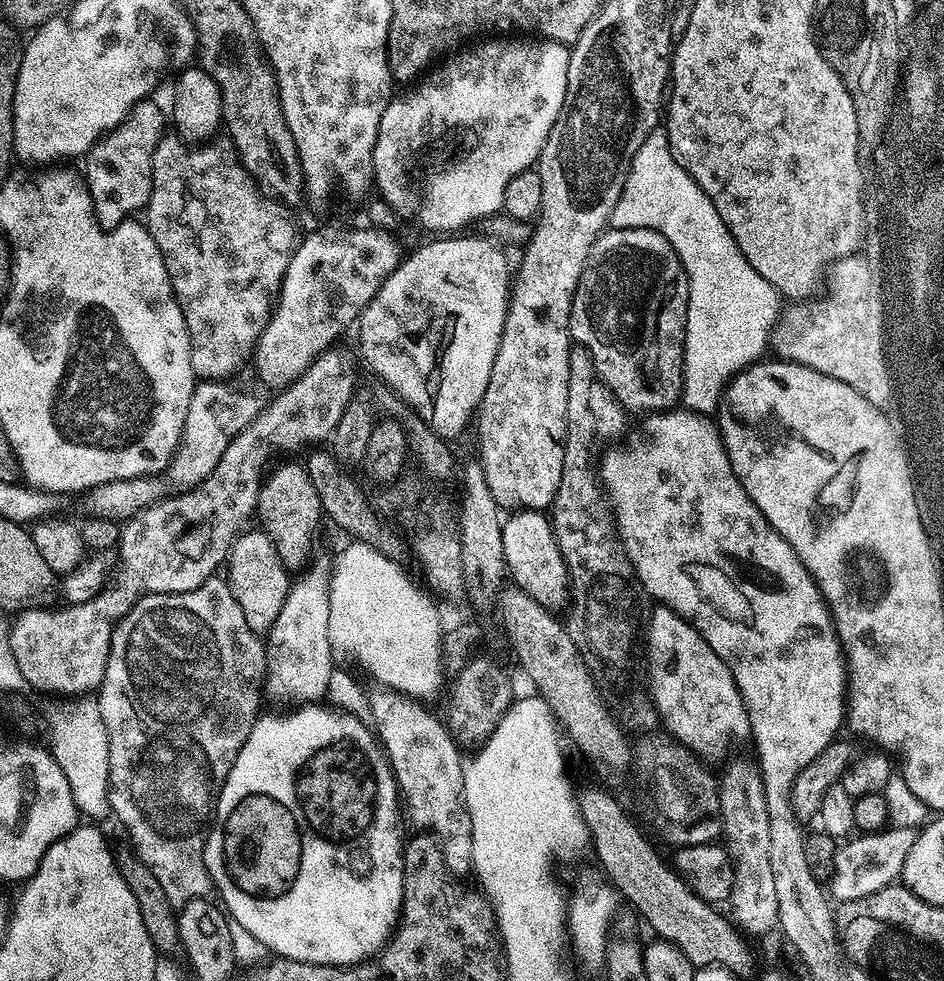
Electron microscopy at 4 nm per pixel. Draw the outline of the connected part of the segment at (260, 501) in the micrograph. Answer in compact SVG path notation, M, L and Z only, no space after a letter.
M303 463L284 464L281 468L274 468L260 485L254 516L260 519L259 527L270 538L284 567L289 570L303 569L312 556L312 543L316 540L316 531L322 521L318 491L314 490L314 484Z

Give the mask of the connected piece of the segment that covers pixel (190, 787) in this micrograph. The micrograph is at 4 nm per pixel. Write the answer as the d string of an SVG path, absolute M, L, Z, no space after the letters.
M213 578L189 592L150 592L147 596L141 596L127 614L119 617L118 623L120 625L113 627L110 632L110 643L106 648L108 665L98 689L100 717L108 735L108 807L111 815L116 815L124 823L124 828L132 839L131 847L140 861L150 870L154 870L154 878L158 878L162 890L166 890L166 898L170 898L172 904L183 906L191 900L207 897L213 891L212 879L204 861L204 847L208 841L209 827L216 814L216 803L222 786L232 772L234 762L240 757L242 746L248 741L250 730L255 727L262 712L260 696L262 700L264 676L268 672L266 644L257 633L250 630L250 626L246 626L246 618L242 618L242 606L234 602L234 594L224 578Z

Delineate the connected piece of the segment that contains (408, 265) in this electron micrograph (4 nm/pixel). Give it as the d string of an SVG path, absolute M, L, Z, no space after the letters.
M466 234L432 238L413 256L405 255L358 321L360 352L373 374L385 380L389 384L385 385L441 438L456 436L467 424L469 427L480 407L490 370L494 370L510 291L510 268L508 272L503 250L480 236L462 235Z

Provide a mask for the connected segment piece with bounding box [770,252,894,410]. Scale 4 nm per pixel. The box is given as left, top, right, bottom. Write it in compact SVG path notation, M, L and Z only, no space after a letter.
M870 252L860 255L844 256L829 265L824 280L828 290L825 296L789 303L792 305L789 308L787 305L779 313L770 333L770 348L780 355L777 357L781 361L801 364L811 371L822 373L827 379L846 382L846 386L853 388L857 396L863 396L873 409L891 409L894 399L884 347L884 261L878 254L876 257Z

